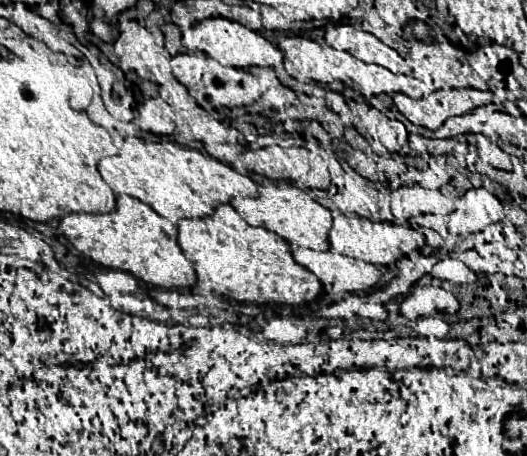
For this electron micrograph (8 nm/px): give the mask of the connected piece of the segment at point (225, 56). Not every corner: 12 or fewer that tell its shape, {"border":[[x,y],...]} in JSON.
{"border":[[225,17],[183,31],[183,47],[227,67],[275,67],[283,51]]}

